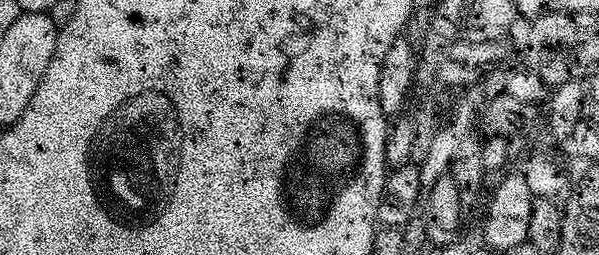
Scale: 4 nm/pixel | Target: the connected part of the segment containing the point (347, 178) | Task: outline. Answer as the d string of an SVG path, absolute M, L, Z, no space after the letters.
M319 112L319 116L303 128L303 136L299 136L299 144L291 148L291 156L283 160L283 176L279 176L283 212L287 212L299 228L307 228L307 232L323 228L323 220L327 220L331 208L335 208L335 200L339 200L339 196L355 184L355 176L363 172L363 160L367 160L367 140L363 140L359 120L355 120L351 112Z

